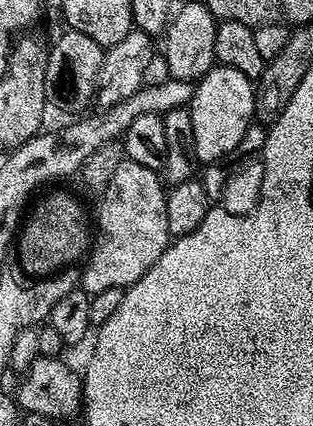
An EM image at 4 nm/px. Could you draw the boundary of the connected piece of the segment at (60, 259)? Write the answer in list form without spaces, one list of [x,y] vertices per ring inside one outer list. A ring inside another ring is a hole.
[[[66,192],[44,197],[23,221],[16,236],[18,262],[30,276],[46,276],[70,264],[83,261],[91,249],[92,228],[83,206]]]

